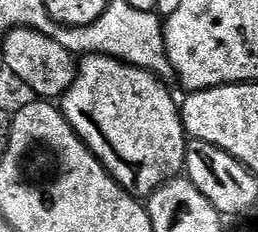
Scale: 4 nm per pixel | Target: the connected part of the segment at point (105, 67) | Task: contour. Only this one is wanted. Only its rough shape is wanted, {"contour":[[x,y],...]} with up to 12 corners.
{"contour":[[113,57],[79,58],[62,112],[137,199],[184,173],[178,101]]}

